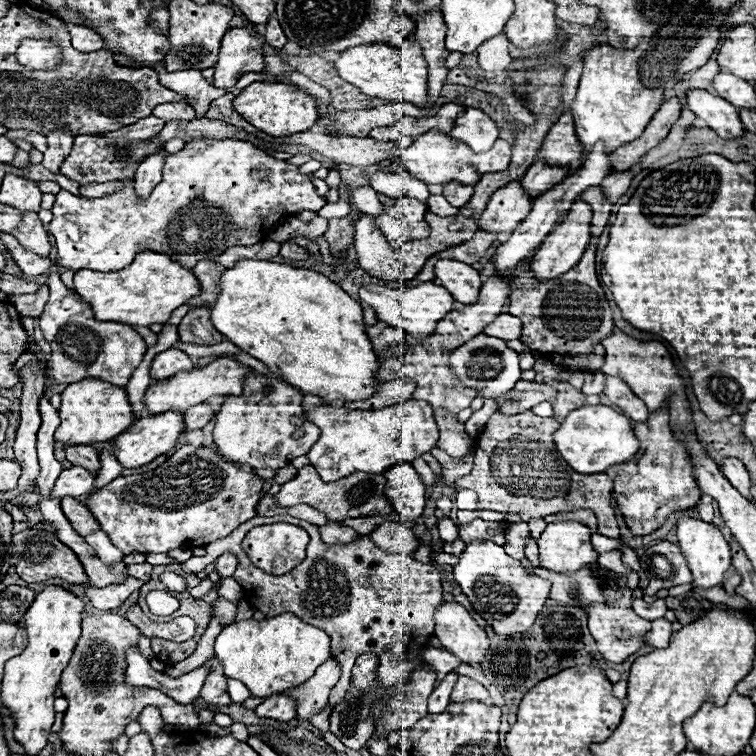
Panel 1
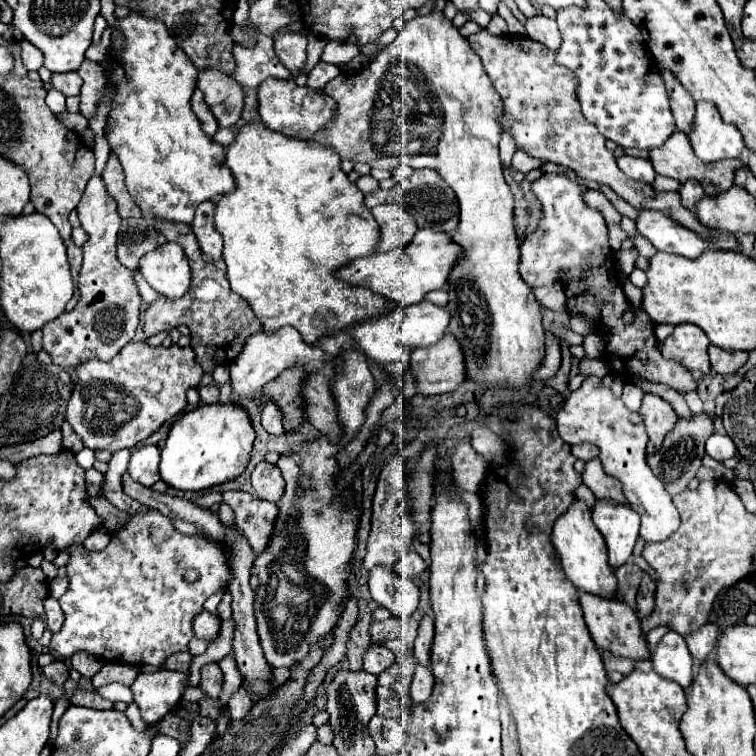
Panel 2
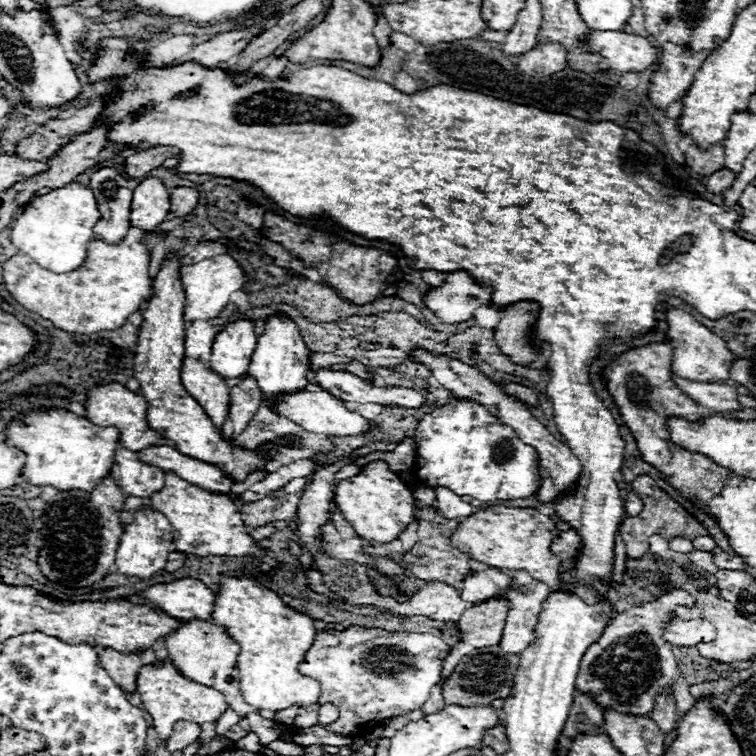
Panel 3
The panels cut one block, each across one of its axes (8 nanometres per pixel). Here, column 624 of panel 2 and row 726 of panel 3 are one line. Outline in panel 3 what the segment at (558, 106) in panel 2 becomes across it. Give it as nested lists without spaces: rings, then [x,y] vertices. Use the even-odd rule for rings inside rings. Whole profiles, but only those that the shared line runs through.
[[[182,722],[176,724],[172,740],[168,740],[168,752],[176,752],[176,750],[184,750],[188,744],[192,744],[198,736],[200,736],[200,724],[196,722]]]

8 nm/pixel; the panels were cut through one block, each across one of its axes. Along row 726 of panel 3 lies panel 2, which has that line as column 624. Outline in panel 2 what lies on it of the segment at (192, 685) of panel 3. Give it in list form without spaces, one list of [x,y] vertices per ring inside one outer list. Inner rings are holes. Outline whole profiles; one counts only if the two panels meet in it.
[[[622,154],[622,156],[618,156],[618,166],[620,166],[620,170],[622,170],[628,178],[644,180],[644,182],[648,182],[648,184],[652,184],[652,182],[654,182],[656,172],[654,172],[654,168],[652,168],[652,162],[650,162],[650,160]]]

